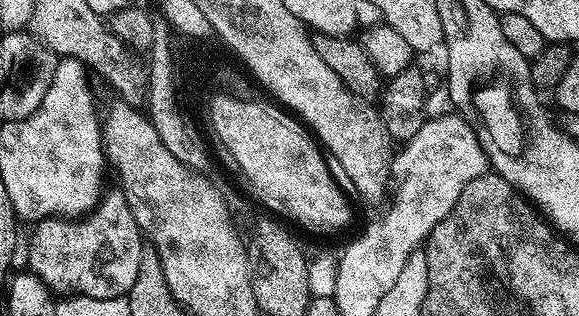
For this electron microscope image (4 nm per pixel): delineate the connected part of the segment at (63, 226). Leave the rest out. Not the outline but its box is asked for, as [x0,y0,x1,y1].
[27,191,146,300]

